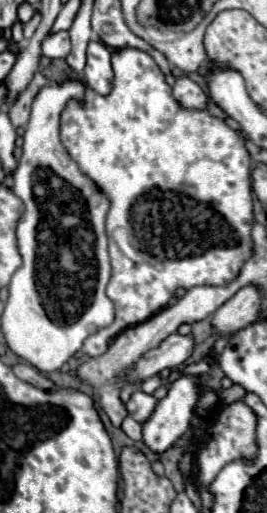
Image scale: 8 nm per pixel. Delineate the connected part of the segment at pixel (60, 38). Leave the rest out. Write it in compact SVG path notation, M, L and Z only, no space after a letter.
M59 31L55 35L47 35L43 41L43 55L49 59L67 57L71 51L71 39L67 31Z

